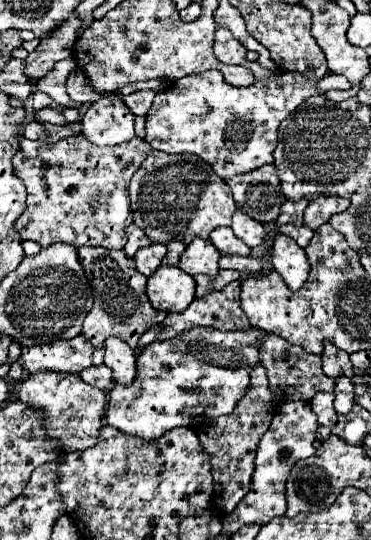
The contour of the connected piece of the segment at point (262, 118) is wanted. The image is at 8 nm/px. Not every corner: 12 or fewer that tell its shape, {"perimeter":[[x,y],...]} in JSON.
{"perimeter":[[225,26],[213,50],[253,70],[183,76],[147,114],[155,150],[227,178],[273,162],[277,128],[317,80],[245,60]]}

